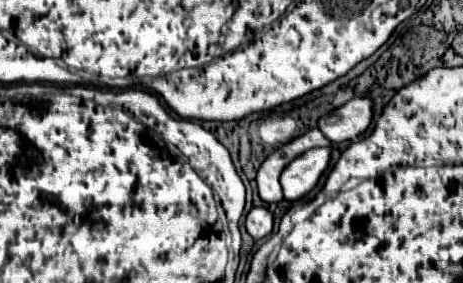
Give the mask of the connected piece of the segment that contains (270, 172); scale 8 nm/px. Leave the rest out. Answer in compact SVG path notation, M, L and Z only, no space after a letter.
M318 128L308 130L306 134L290 140L288 144L280 146L278 150L274 150L258 168L256 174L256 184L258 184L258 194L264 202L280 202L282 196L282 188L278 182L280 172L284 170L284 166L288 162L292 162L296 156L300 156L302 152L310 150L310 148L318 148L318 146L330 146L330 140L322 136L322 132L318 132Z

